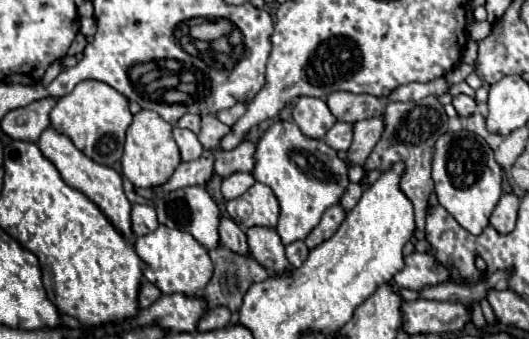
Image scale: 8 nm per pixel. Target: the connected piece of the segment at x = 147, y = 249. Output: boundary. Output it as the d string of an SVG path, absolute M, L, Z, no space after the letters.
M159 225L153 233L135 239L135 251L141 257L141 261L147 263L147 269L143 271L145 279L157 285L157 289L163 295L183 293L187 297L195 297L201 293L201 289L205 289L209 277L213 275L213 263L209 261L207 249L201 243L197 243L189 233L179 229Z

